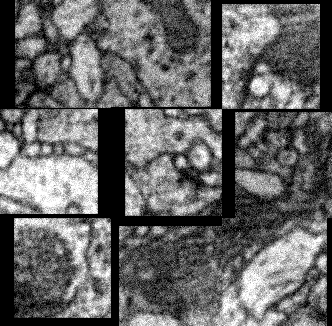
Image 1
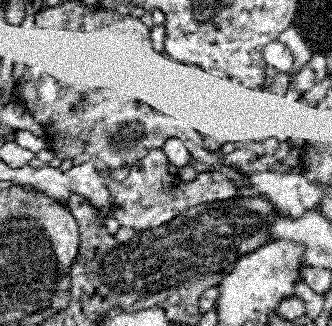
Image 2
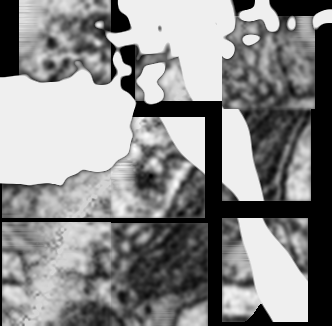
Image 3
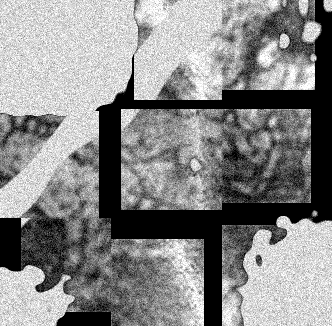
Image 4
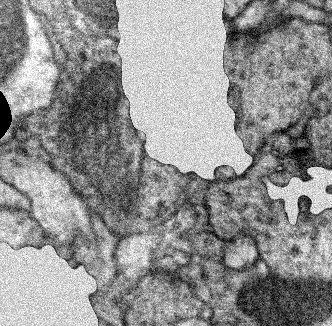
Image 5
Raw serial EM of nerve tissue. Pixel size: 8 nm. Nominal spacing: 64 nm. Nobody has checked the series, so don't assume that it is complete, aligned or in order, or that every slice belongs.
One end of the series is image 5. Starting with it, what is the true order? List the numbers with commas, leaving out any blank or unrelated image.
5, 2, 3, 1, 4

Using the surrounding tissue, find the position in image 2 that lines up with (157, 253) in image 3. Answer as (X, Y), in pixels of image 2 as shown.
(135, 252)

